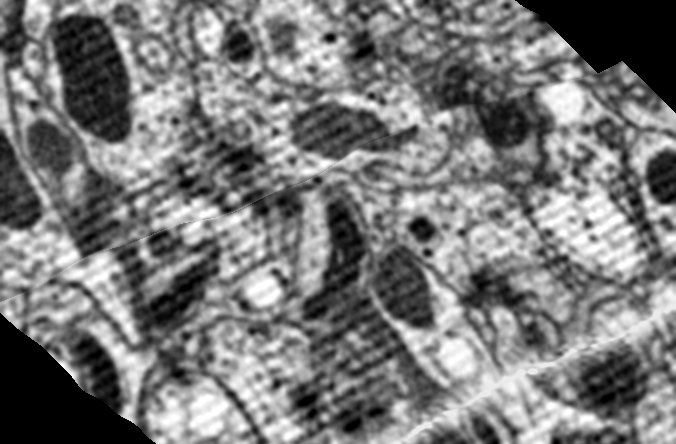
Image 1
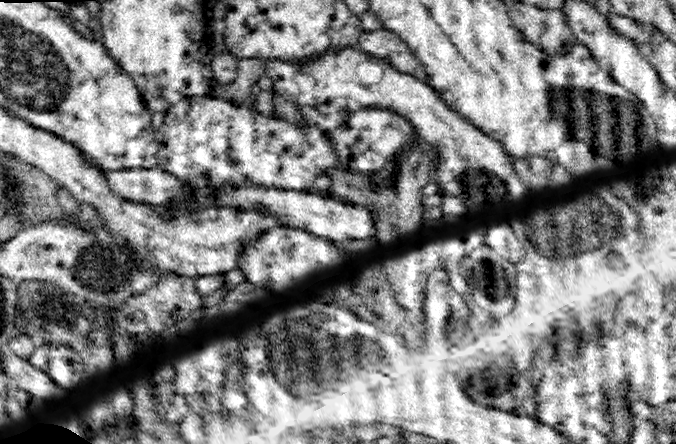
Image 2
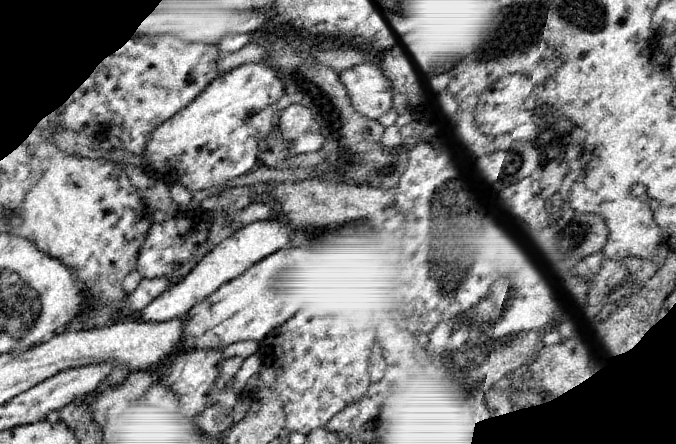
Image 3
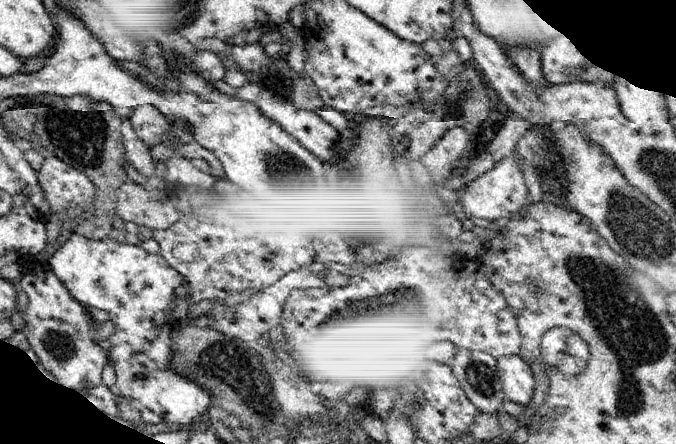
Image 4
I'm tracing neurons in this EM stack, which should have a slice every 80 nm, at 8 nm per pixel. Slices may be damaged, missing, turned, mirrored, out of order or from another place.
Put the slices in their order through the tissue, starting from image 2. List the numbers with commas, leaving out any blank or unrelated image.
2, 3, 4, 1

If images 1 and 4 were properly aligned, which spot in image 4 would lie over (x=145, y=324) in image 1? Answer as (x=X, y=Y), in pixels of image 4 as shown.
(x=482, y=69)

